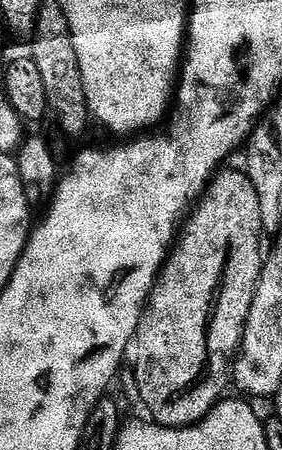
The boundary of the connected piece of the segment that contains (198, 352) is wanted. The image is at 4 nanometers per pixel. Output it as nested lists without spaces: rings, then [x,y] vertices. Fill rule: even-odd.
[[[228,169],[208,182],[203,196],[188,214],[153,284],[131,346],[137,393],[153,412],[152,420],[172,429],[202,421],[215,404],[211,386],[193,385],[200,379],[209,353],[236,350],[241,344],[246,310],[233,301],[220,301],[220,297],[241,297],[247,293],[235,278],[229,277],[229,261],[260,262],[263,257],[259,195],[255,195],[255,187],[251,187],[246,173]]]

